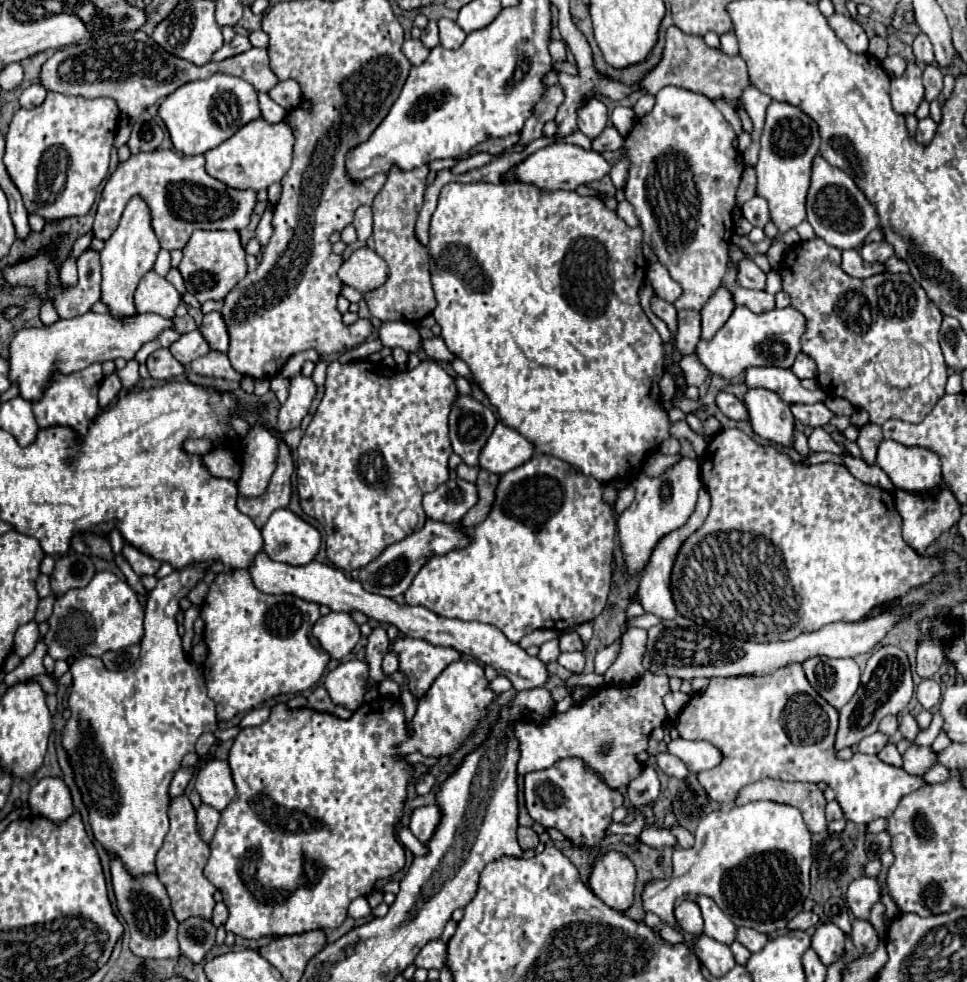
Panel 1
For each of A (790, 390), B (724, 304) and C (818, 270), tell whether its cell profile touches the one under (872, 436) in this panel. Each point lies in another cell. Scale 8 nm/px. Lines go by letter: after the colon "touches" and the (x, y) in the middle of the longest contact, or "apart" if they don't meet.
A: apart
B: apart
C: touches (876, 423)

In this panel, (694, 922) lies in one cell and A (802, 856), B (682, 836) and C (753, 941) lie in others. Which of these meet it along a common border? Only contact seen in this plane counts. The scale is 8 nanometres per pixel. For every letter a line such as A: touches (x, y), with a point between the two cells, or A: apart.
A: touches (674, 909)
B: apart
C: apart

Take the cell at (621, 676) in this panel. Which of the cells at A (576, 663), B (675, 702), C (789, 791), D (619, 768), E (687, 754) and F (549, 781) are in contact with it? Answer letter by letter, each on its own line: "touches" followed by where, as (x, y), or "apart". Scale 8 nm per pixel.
A: apart
B: apart
C: apart
D: touches (626, 684)
E: apart
F: apart

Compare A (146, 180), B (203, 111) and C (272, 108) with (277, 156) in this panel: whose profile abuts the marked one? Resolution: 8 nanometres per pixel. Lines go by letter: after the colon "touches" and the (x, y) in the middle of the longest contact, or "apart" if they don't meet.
A: touches (223, 181)
B: touches (231, 136)
C: touches (272, 122)

